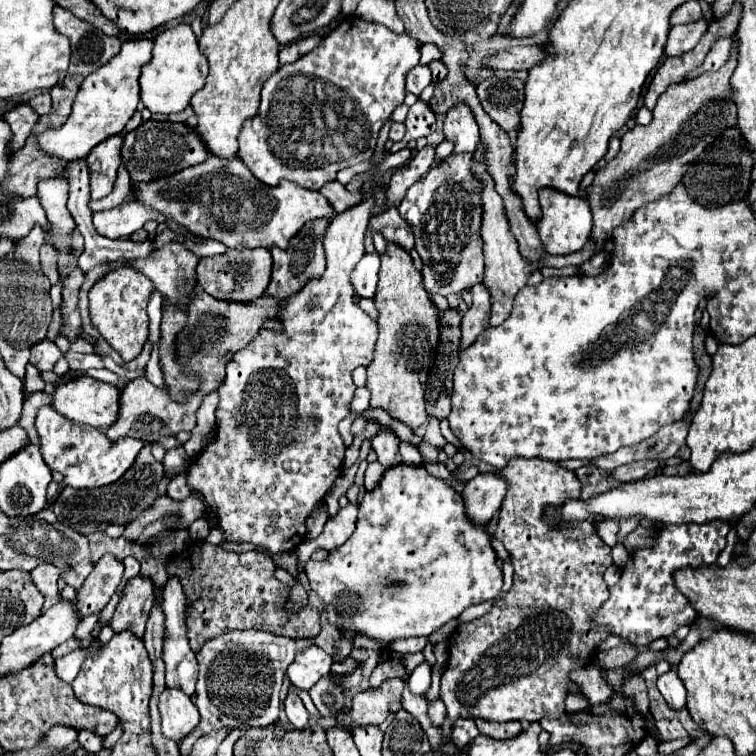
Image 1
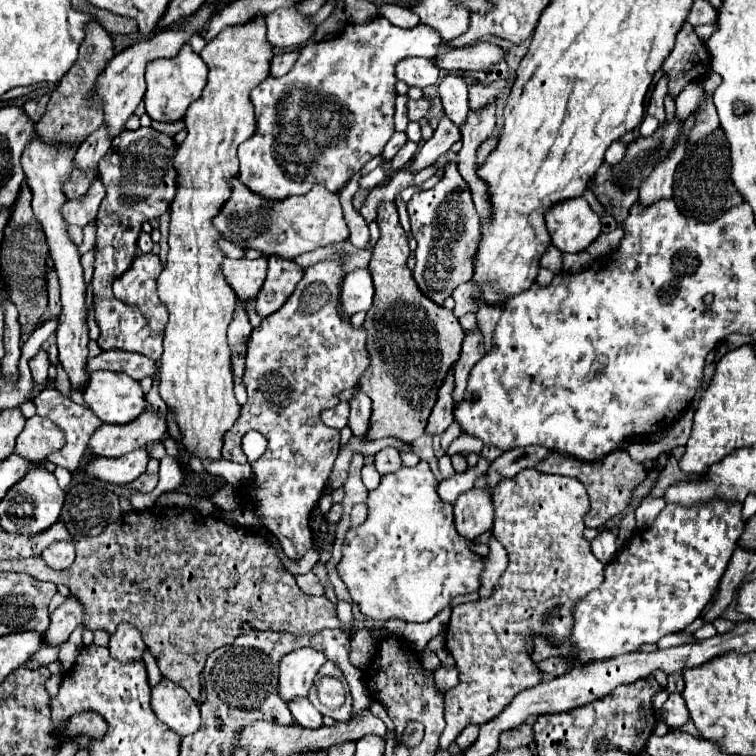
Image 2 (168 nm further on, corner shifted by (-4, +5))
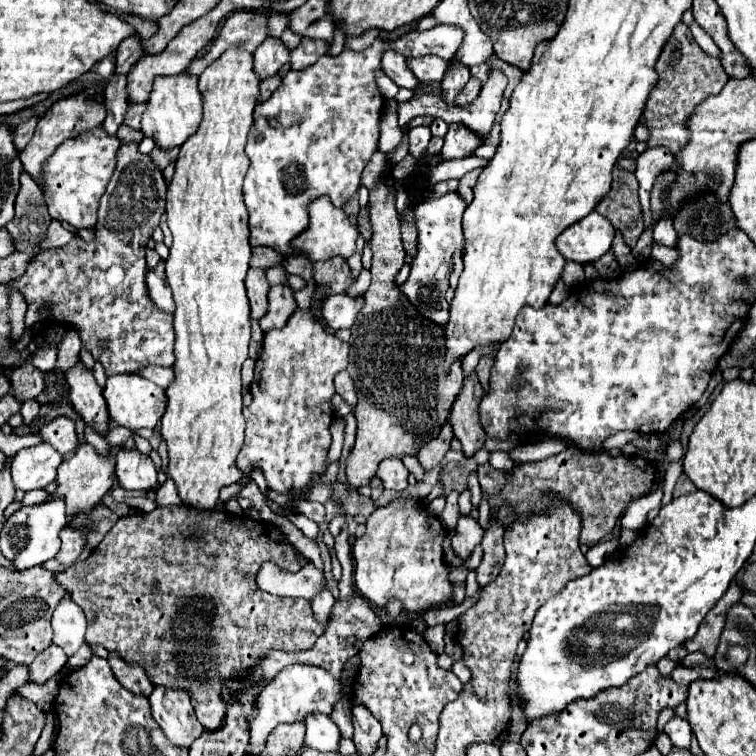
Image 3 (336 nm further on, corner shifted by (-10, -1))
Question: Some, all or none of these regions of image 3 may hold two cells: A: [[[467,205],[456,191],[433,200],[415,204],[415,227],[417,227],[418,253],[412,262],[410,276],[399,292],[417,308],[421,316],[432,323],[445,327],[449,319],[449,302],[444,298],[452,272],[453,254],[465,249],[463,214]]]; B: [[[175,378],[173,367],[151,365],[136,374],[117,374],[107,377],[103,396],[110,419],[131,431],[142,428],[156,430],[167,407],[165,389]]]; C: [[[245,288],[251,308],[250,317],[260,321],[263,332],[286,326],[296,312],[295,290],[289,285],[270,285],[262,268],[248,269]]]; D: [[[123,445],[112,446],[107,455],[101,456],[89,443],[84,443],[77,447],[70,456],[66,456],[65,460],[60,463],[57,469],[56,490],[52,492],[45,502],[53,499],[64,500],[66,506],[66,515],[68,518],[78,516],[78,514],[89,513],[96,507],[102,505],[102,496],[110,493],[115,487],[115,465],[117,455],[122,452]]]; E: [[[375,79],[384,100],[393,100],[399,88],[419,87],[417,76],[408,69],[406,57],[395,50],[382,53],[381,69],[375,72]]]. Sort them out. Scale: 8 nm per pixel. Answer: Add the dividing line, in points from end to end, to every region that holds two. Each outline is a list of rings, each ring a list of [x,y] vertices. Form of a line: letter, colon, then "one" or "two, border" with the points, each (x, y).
A: one
B: two, border (136, 373), (150, 379), (164, 389)
C: two, border (271, 285), (267, 293), (267, 310), (258, 320)
D: one
E: two, border (381, 68), (389, 78), (398, 88)

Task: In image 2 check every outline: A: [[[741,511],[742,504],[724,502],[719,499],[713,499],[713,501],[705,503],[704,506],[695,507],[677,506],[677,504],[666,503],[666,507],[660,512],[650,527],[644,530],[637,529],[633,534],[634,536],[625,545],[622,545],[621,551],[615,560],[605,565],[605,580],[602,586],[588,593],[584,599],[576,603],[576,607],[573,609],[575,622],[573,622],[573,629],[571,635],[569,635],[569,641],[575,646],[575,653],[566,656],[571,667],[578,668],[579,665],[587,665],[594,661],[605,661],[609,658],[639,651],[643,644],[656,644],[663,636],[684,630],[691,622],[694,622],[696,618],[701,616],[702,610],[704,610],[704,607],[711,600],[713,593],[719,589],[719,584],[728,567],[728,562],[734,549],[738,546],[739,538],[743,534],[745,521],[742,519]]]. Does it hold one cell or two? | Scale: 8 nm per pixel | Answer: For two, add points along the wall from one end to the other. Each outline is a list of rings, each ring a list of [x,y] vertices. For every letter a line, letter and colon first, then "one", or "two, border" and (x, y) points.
A: one

